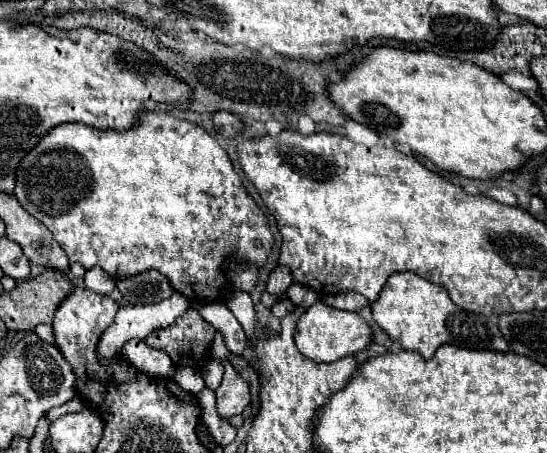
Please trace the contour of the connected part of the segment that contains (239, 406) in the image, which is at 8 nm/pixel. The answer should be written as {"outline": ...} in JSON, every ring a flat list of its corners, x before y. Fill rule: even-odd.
{"outline":[[227,358,221,362,225,366,225,376,221,386,215,390,217,412,221,418,231,418,235,414,241,414,243,408,251,402,251,392,247,382,239,376,239,372,231,370,231,364,227,362]]}

